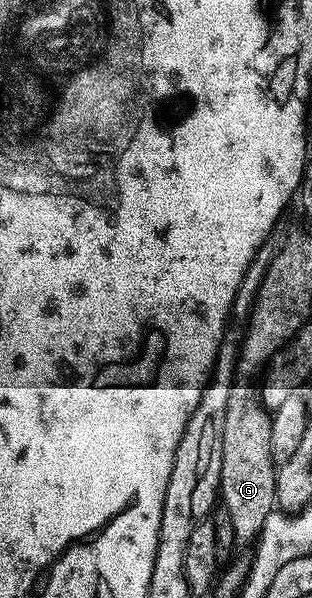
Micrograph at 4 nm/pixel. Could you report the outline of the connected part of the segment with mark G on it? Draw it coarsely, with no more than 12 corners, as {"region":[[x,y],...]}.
{"region":[[232,394],[221,507],[250,544],[275,506],[271,415]]}

